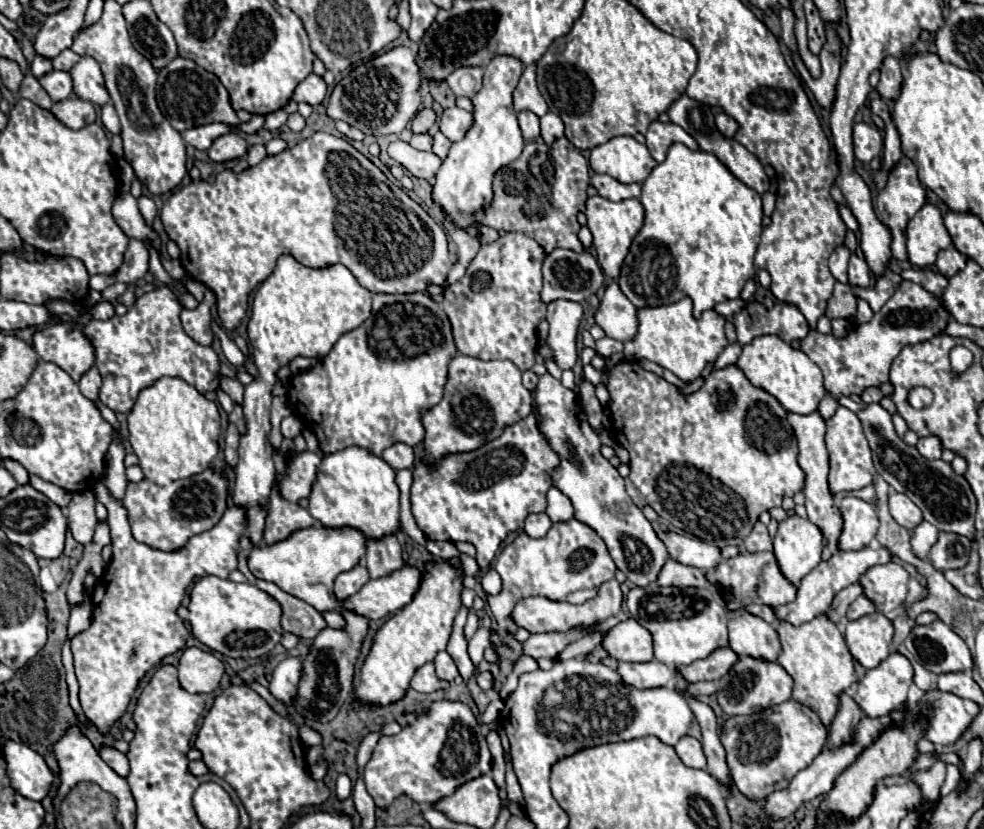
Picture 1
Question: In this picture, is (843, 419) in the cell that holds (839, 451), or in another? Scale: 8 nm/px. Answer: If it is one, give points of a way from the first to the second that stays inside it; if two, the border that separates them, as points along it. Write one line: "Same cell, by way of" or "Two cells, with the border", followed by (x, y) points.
Same cell, by way of (836, 448)

